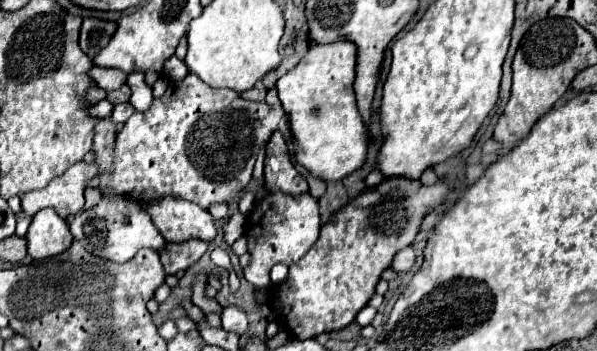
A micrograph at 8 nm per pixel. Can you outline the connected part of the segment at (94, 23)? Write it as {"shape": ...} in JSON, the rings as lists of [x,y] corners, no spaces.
{"shape":[[[85,17],[83,27],[81,27],[81,35],[79,35],[79,45],[81,45],[83,53],[87,53],[87,57],[93,59],[111,41],[115,29],[117,29],[115,21]]]}

